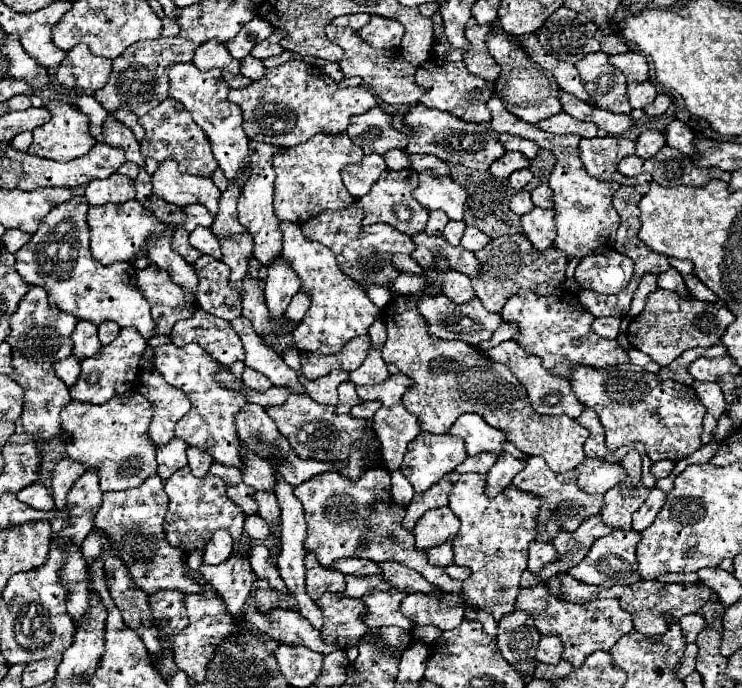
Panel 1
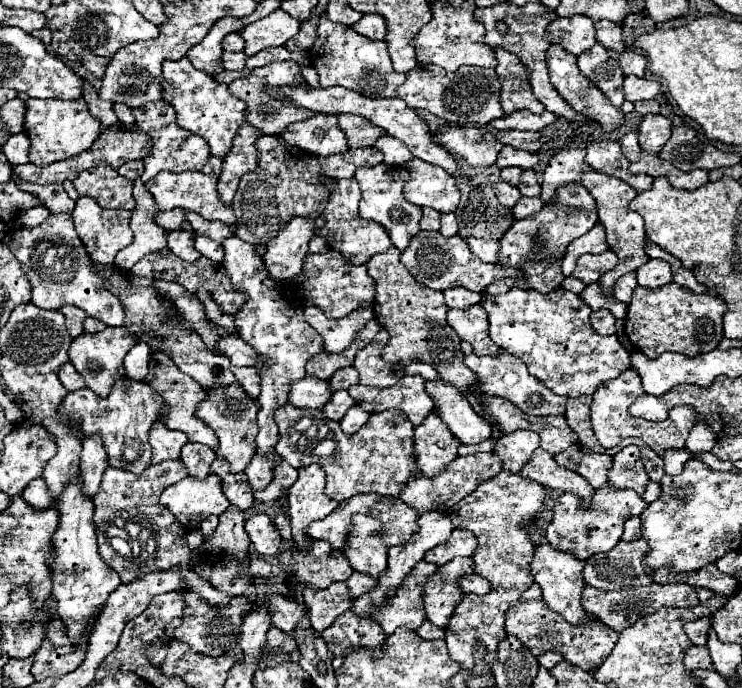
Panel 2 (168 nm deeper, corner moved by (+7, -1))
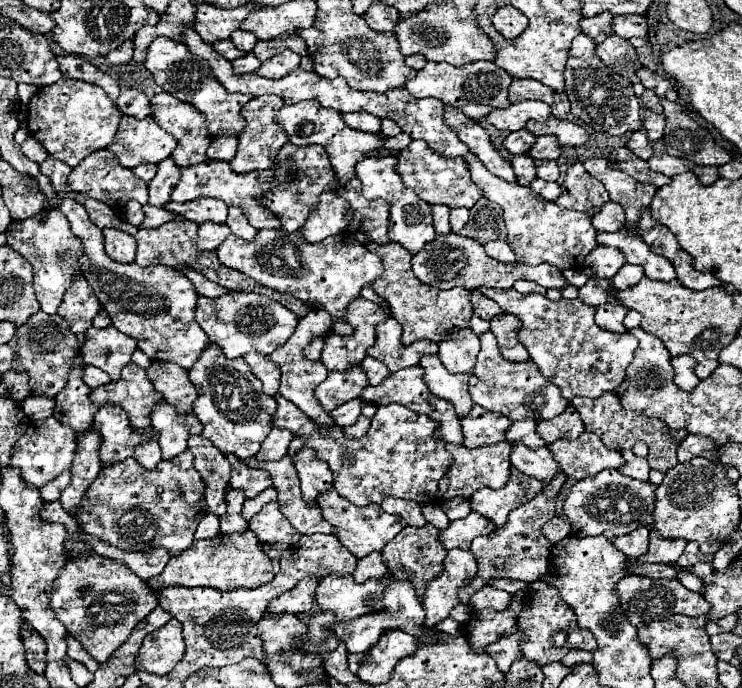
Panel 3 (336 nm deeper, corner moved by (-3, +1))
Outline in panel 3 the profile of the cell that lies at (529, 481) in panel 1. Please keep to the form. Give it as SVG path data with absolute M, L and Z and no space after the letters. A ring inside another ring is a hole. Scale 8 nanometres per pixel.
M512 443L510 463L518 471L524 471L524 475L536 477L540 481L550 481L558 473L558 463L554 461L548 447L540 447L538 451L532 451L522 443Z

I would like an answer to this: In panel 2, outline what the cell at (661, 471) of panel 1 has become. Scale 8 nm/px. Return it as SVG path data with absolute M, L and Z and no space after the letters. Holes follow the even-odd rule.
M670 449L664 453L664 473L666 475L676 475L682 471L684 463L690 459L692 455L686 449Z

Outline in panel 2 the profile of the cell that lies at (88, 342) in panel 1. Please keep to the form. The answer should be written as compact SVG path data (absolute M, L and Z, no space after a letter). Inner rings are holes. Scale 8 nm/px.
M70 305L62 307L60 311L62 311L64 317L66 317L66 329L68 329L68 333L70 333L72 337L80 337L80 335L84 333L84 327L82 327L82 325L84 325L86 313L84 313L82 309L70 307Z

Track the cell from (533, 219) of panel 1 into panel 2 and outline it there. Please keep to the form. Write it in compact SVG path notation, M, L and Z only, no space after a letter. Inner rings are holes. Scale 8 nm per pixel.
M522 197L516 207L512 209L512 215L516 219L530 219L534 217L534 213L540 213L542 211L542 199L540 197Z

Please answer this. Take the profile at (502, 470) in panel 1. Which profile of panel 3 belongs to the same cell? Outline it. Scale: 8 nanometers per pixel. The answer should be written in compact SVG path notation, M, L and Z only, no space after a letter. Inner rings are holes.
M524 419L524 421L512 423L508 433L506 433L506 439L510 443L520 441L520 443L524 443L530 449L538 449L538 447L546 445L544 439L540 439L540 435L536 433L536 419Z

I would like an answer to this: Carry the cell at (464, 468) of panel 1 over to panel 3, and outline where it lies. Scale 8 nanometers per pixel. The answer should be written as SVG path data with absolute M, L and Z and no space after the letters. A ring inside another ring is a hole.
M472 405L472 411L460 421L466 447L480 447L504 441L504 433L512 425L512 421L504 419L504 415L484 411L480 405Z

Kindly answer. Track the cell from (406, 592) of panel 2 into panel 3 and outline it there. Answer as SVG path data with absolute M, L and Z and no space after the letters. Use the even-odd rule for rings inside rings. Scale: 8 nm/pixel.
M450 549L444 559L444 571L436 577L424 595L422 607L426 611L426 627L434 627L442 619L446 619L460 603L458 591L468 583L468 579L476 577L478 563L468 549Z

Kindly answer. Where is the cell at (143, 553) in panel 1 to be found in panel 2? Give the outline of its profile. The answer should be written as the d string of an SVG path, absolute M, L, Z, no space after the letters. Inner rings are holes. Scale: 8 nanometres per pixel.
M162 461L158 465L150 465L142 475L134 475L130 471L108 467L104 471L100 491L94 497L94 525L98 533L98 551L102 559L118 571L122 583L136 581L146 573L178 569L182 573L182 581L186 581L186 589L198 593L206 603L218 607L228 605L232 595L212 589L212 585L198 577L190 567L190 549L186 545L186 533L182 525L176 521L166 507L158 503L160 493L166 485L176 483L188 475L182 461Z

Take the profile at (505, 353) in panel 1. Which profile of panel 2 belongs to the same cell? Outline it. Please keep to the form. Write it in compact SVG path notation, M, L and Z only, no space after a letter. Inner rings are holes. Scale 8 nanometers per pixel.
M500 351L500 355L490 357L478 357L478 355L466 355L464 363L478 375L480 379L480 389L488 395L500 395L506 397L508 401L512 401L518 409L522 409L528 415L564 415L566 413L566 401L568 397L560 397L556 393L552 393L542 381L538 381L536 377L532 377L526 369L526 365L522 361L518 361L518 357Z

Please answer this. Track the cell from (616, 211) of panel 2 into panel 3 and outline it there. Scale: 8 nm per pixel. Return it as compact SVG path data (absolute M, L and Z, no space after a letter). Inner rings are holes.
M588 159L584 163L586 171L602 181L606 185L606 191L610 193L610 199L624 207L626 213L626 229L636 233L636 221L640 219L640 209L644 205L650 205L656 187L640 183L632 179L630 175L624 175L622 171L614 169L608 159Z

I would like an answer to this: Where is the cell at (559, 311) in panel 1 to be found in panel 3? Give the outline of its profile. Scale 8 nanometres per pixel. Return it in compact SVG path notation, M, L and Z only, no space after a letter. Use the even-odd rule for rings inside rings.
M474 289L484 297L494 299L504 313L512 313L522 321L520 341L530 353L530 359L536 363L540 373L560 387L564 399L572 401L574 397L596 399L606 391L616 391L624 381L624 371L634 359L638 341L630 333L608 333L600 329L594 321L596 307L584 305L582 299L574 299L574 309L562 299L560 303L550 301L538 293L522 295L514 289Z

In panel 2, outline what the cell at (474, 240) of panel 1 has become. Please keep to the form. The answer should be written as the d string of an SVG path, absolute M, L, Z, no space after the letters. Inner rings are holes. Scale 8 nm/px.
M468 237L468 247L470 251L484 263L496 263L498 259L498 241L492 239L476 239L476 237Z

